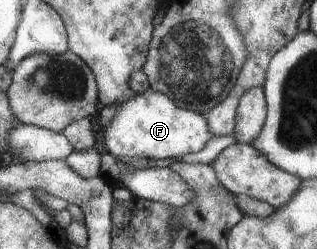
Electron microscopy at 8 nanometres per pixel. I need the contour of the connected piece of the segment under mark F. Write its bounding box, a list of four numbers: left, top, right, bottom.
[103,89,213,159]

